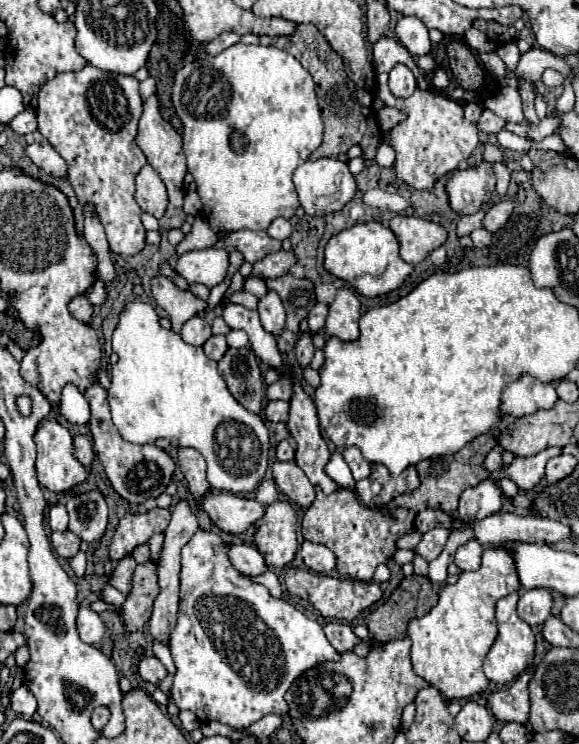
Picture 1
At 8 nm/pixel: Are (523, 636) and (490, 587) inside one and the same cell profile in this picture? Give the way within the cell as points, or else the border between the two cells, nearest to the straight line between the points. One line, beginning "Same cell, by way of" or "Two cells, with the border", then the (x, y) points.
Two cells, with the border (491, 685), (484, 674), (483, 663), (497, 638), (495, 607), (500, 598), (508, 596), (512, 592), (520, 592)

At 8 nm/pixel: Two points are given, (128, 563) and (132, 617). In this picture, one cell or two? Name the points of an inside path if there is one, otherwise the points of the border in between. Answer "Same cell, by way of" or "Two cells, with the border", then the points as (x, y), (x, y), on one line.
Two cells, with the border (127, 597), (131, 590), (132, 574), (134, 573), (137, 564)

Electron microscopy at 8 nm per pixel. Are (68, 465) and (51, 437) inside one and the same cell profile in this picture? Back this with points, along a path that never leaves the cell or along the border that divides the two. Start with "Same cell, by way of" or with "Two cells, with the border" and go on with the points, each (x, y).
Same cell, by way of (53, 451)

